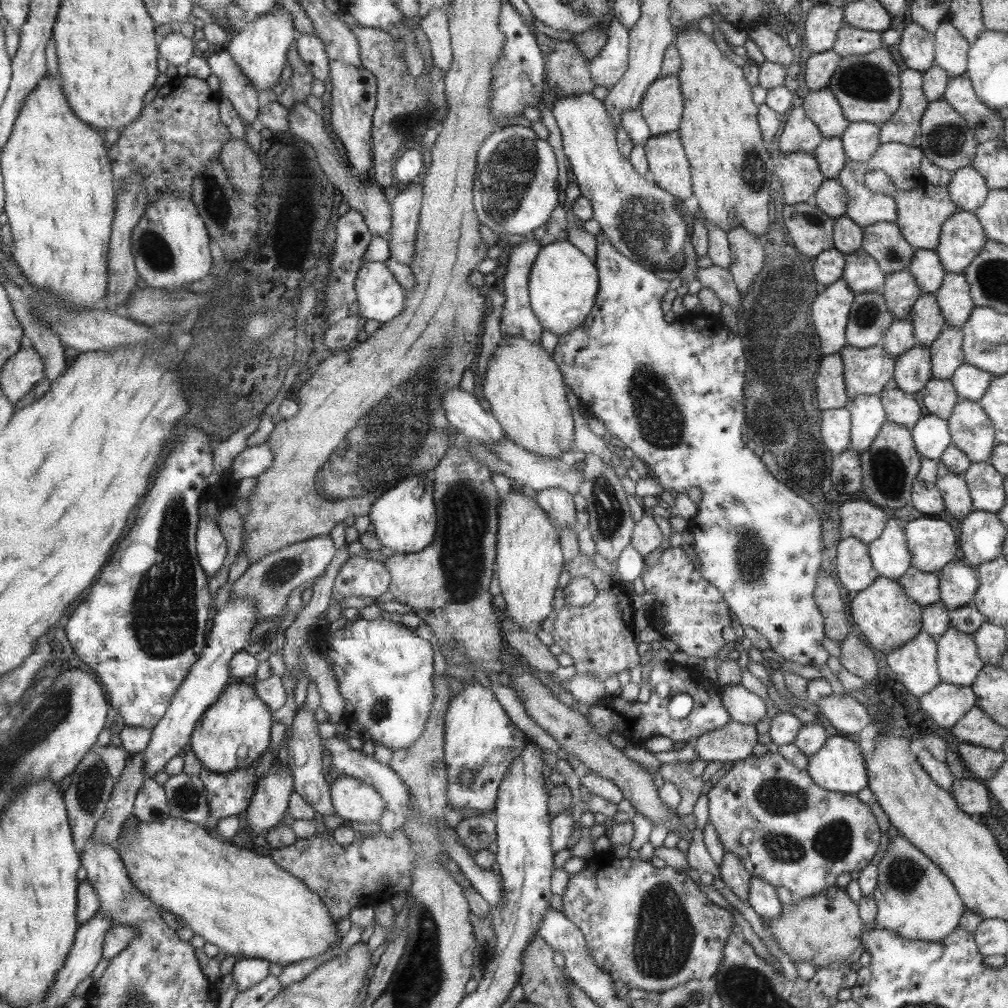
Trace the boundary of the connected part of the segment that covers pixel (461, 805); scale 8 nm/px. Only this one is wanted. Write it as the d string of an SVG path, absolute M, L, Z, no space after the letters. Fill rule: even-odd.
M474 678L474 681L464 683L464 689L454 694L451 698L451 706L447 710L445 754L447 761L447 778L450 785L447 786L448 806L456 811L480 810L480 812L492 813L498 802L500 782L512 761L523 752L524 734L510 722L508 714L504 712L502 704L498 704L492 690L484 688Z

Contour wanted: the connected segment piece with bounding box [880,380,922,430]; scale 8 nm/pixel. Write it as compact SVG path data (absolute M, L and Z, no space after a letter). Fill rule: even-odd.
M892 380L880 395L883 406L887 409L889 422L912 430L921 420L922 408L914 400L914 396L899 389L895 380Z

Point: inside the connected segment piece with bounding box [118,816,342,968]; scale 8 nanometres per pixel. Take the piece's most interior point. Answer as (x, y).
(246, 904)

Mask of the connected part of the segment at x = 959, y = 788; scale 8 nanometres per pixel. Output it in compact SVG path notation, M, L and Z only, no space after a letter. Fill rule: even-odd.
M967 778L956 779L955 784L951 786L952 794L956 797L959 806L967 811L968 814L977 814L982 816L990 808L990 794L986 786L968 780Z

